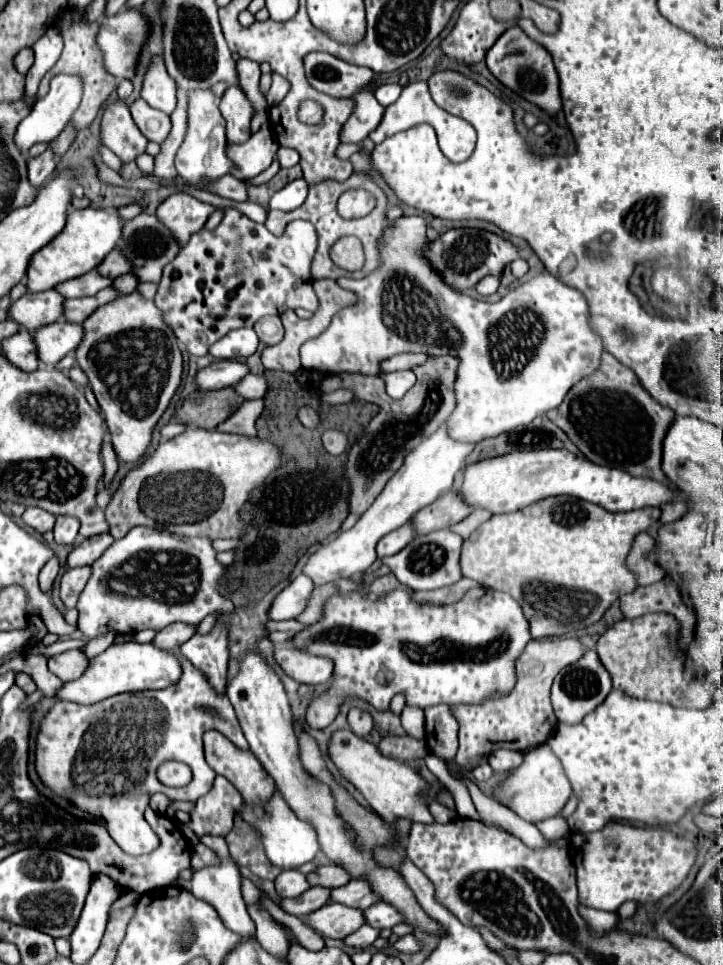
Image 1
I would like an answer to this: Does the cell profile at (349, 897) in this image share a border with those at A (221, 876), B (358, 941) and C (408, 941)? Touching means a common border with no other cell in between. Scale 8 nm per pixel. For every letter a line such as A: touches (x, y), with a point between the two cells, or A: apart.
A: apart
B: apart
C: apart

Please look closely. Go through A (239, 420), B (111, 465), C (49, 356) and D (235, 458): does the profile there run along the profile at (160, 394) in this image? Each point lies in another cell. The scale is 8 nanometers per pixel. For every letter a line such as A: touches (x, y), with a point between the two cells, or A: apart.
A: apart
B: touches (113, 447)
C: touches (81, 337)
D: touches (138, 462)

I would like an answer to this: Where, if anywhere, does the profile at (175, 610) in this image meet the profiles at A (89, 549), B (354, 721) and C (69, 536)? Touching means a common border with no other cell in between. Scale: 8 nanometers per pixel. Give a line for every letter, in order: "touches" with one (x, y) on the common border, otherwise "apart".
A: touches (102, 552)
B: apart
C: apart

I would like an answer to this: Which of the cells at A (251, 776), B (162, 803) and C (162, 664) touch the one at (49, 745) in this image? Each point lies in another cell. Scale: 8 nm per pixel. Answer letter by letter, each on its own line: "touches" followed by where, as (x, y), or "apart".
A: touches (227, 738)
B: touches (159, 792)
C: touches (127, 692)

